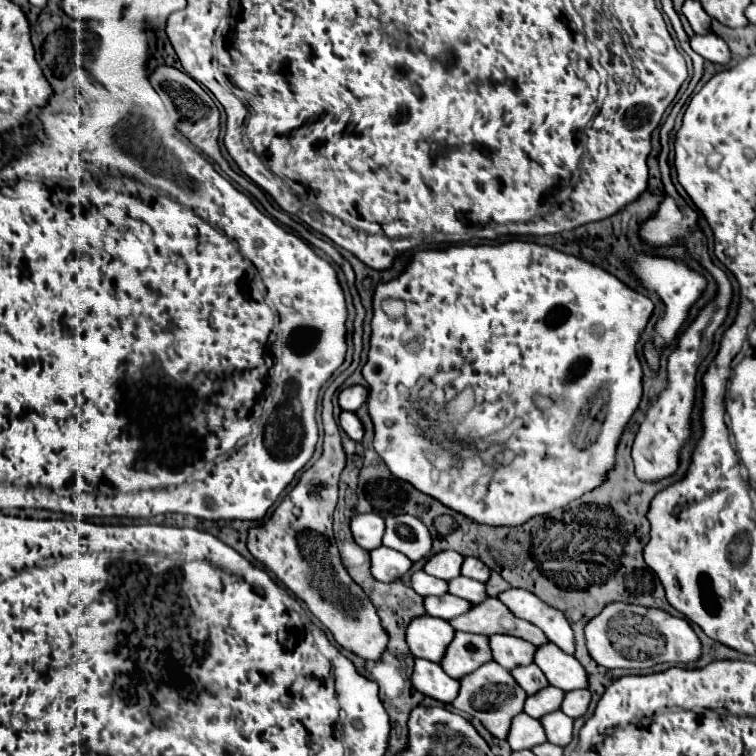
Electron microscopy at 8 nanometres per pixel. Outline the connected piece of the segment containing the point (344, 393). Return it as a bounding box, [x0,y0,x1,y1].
[339,386,367,412]

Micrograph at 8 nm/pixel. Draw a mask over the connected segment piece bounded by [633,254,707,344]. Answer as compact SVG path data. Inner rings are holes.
M639 254L637 256L637 260L633 264L633 272L635 272L635 276L641 280L641 284L645 288L653 290L665 302L663 316L657 322L655 330L663 338L663 344L669 344L677 336L677 330L681 330L681 324L685 322L691 304L701 296L707 282L705 282L703 276L699 276L697 272L693 272L685 264L679 264L679 262L667 260L667 258L655 258L655 256L649 256L649 254Z

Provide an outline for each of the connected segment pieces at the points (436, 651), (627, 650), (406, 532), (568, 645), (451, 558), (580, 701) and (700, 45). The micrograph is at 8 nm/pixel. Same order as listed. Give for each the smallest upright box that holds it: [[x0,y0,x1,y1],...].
[[405,616,455,662],[585,602,701,670],[383,514,431,560],[497,588,575,654],[423,550,463,580],[559,690,591,718],[691,32,731,64]]

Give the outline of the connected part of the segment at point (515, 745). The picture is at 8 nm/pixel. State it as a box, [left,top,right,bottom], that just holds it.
[507,712,547,750]

